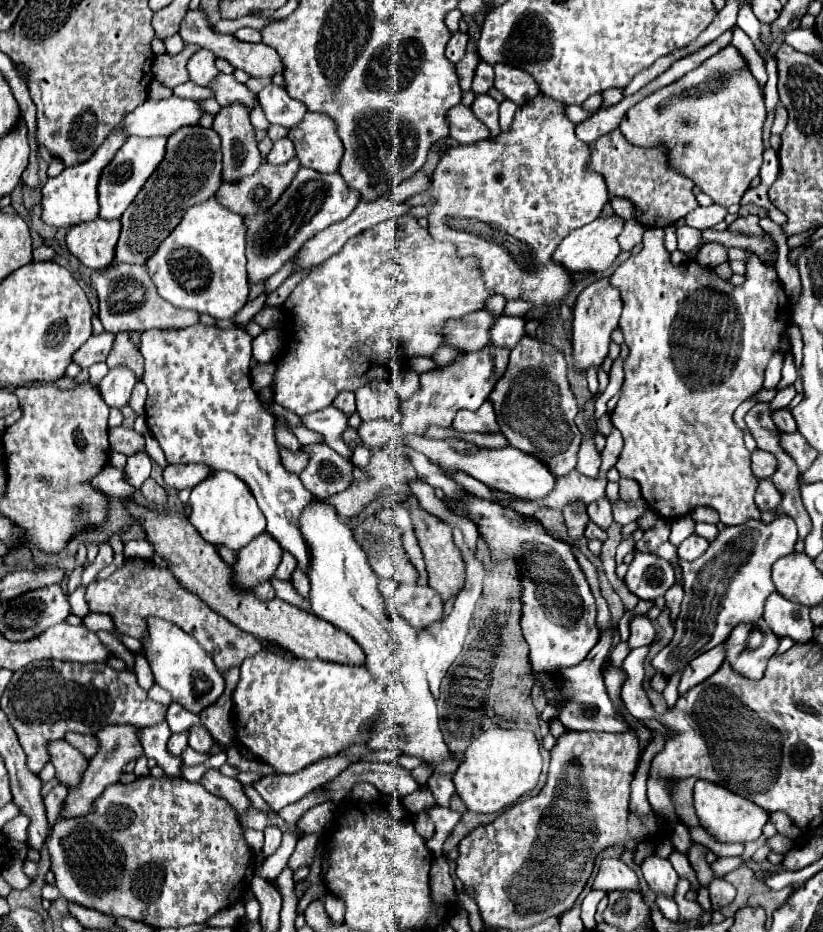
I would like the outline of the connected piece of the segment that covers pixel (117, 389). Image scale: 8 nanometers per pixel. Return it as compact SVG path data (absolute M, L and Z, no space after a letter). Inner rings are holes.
M111 368L109 374L97 384L97 390L101 392L101 398L107 406L123 408L131 398L135 382L137 378L129 368Z

